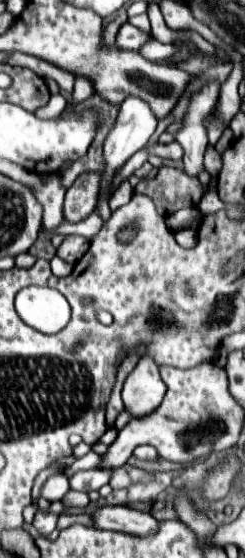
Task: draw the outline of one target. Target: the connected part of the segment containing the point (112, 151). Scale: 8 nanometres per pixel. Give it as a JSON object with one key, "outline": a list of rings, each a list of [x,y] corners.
{"outline":[[[127,96],[127,98],[123,100],[119,118],[117,118],[113,130],[109,132],[109,136],[107,136],[105,144],[103,144],[103,156],[105,156],[107,168],[103,170],[101,194],[99,194],[99,200],[101,200],[101,202],[97,204],[97,208],[99,208],[99,212],[101,212],[101,216],[103,216],[105,220],[109,220],[109,216],[111,216],[109,204],[105,202],[105,194],[107,194],[107,188],[109,188],[109,182],[111,182],[113,174],[125,164],[125,160],[127,160],[129,156],[133,156],[137,150],[141,150],[141,148],[147,144],[149,136],[155,132],[155,126],[157,126],[157,118],[155,118],[153,110],[149,110],[149,104],[147,104],[147,102],[141,102],[141,98],[137,98],[137,96]]]}

